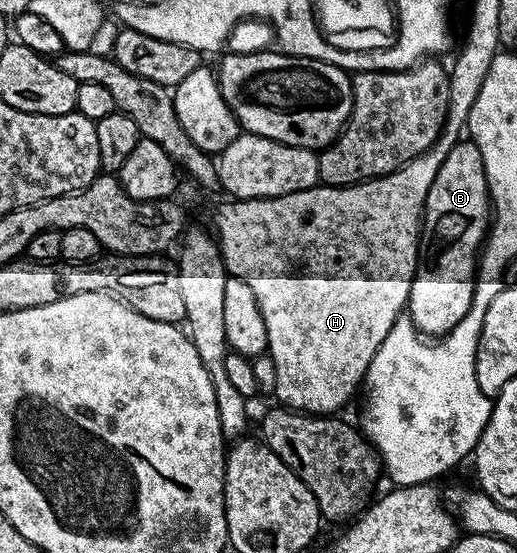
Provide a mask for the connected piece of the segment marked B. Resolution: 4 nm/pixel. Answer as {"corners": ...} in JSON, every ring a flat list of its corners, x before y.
{"corners":[[470,141,456,142,449,157,445,157,423,205,419,232,422,266,411,282,405,308,420,336,448,335,461,317,469,313,475,296,477,256,484,246,492,219,491,192,487,189,479,148]]}

